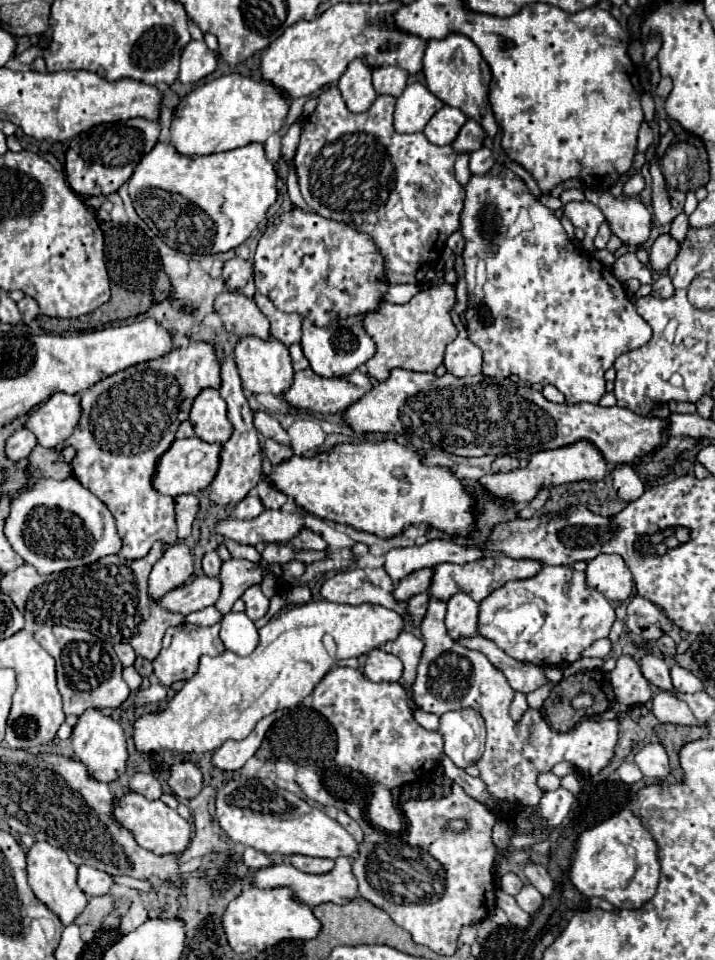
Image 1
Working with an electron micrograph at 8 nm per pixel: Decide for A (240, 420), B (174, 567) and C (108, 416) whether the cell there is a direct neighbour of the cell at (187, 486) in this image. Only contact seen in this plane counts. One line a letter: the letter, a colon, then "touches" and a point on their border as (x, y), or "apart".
A: touches (218, 467)
B: apart
C: touches (155, 473)

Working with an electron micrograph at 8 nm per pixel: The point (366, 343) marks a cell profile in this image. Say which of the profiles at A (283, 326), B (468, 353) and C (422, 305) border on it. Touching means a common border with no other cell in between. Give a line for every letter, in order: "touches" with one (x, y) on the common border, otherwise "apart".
A: touches (301, 331)
B: apart
C: touches (371, 338)

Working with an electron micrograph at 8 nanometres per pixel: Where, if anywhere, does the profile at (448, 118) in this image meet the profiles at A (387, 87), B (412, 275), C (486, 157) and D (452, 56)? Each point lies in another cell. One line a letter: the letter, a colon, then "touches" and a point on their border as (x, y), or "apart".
A: apart
B: touches (434, 143)
C: apart
D: touches (458, 109)

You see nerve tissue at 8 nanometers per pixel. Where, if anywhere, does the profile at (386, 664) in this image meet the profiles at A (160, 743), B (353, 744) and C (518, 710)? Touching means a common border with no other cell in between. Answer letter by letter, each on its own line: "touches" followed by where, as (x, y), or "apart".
A: touches (372, 649)
B: touches (378, 682)
C: apart

